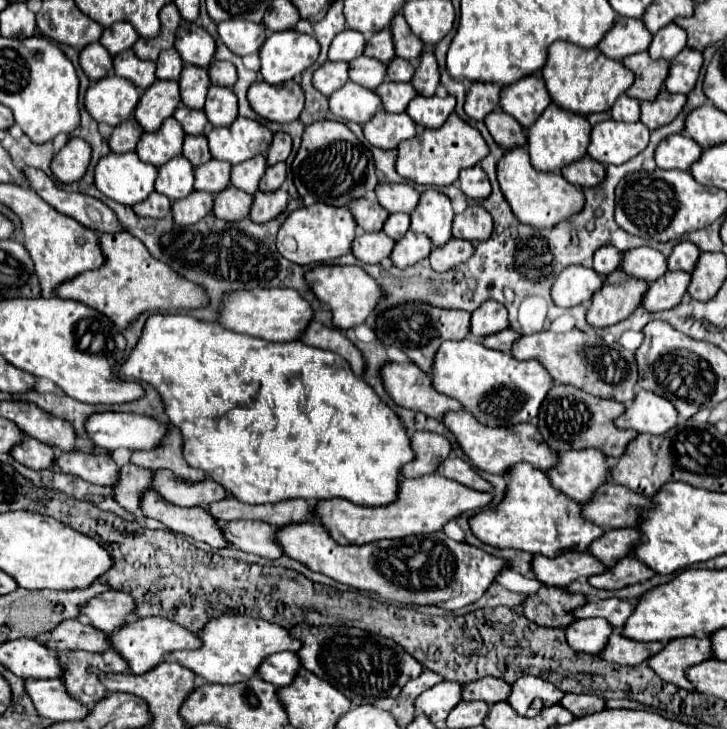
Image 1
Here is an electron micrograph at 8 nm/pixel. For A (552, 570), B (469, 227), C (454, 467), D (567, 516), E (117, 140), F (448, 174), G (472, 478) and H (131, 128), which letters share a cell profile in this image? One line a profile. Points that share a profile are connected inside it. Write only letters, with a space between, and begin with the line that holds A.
A
B
C G
D
E H
F

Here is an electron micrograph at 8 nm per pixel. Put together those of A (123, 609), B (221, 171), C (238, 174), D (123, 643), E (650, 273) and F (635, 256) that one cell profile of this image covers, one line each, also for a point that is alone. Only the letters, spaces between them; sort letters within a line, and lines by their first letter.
A
B
C
D
E F

